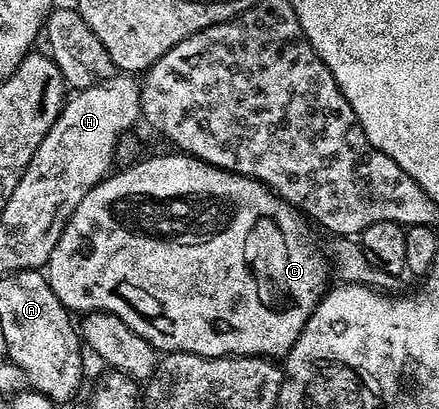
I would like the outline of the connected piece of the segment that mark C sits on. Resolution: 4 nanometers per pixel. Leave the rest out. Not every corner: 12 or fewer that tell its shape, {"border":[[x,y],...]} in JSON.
{"border":[[184,153],[96,183],[47,264],[158,352],[289,354],[331,267]]}

